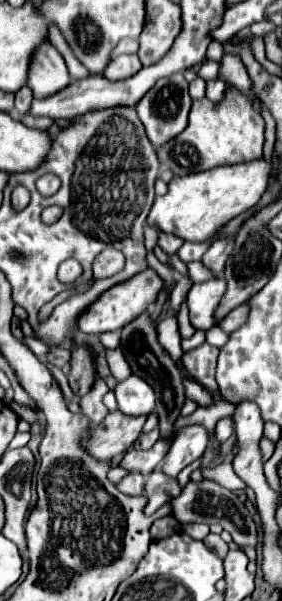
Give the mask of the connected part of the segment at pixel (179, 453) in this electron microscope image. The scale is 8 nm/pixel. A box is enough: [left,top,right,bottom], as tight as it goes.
[160,426,208,478]

